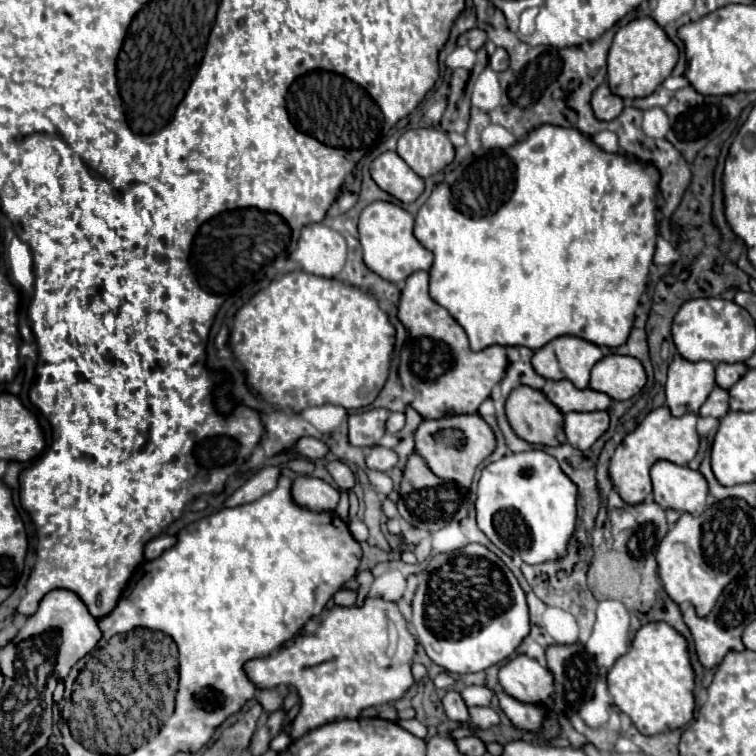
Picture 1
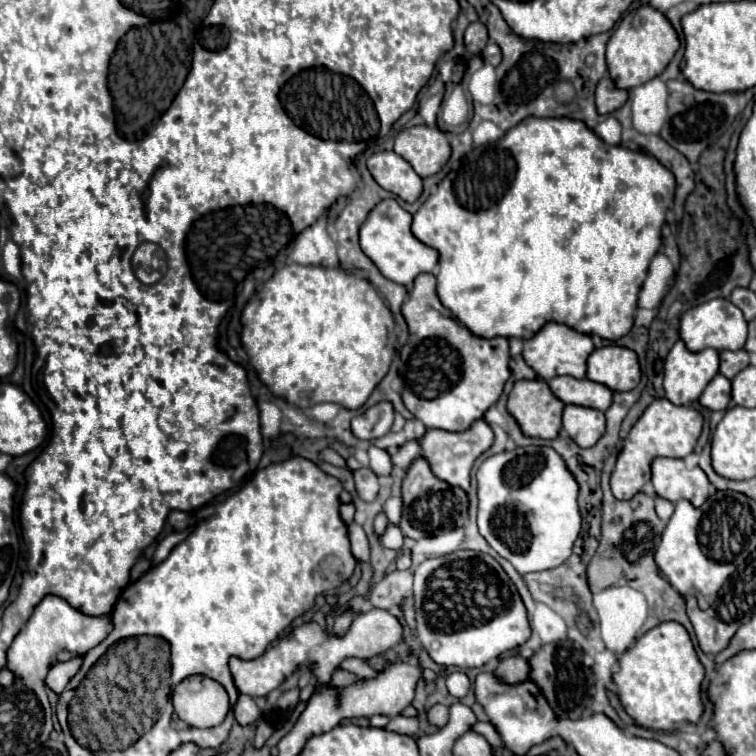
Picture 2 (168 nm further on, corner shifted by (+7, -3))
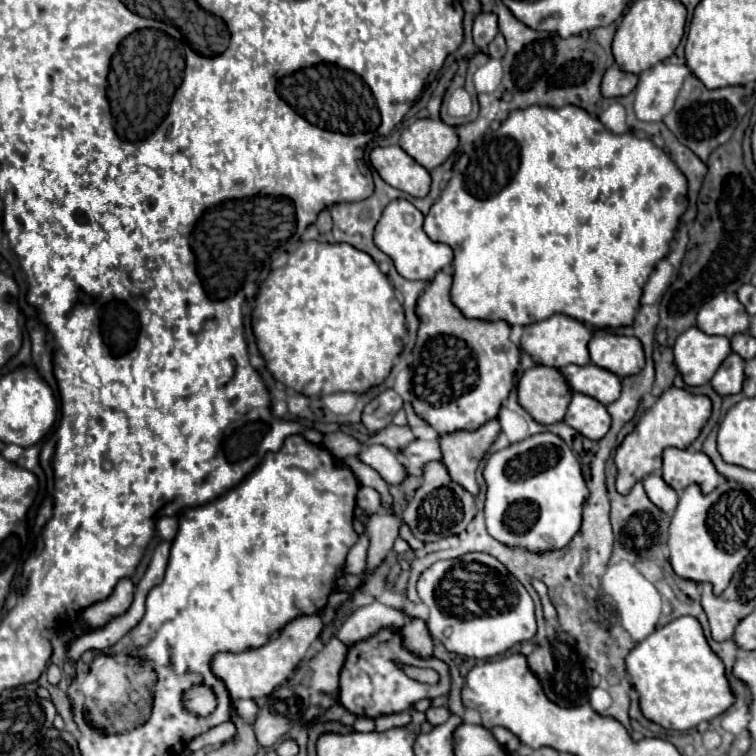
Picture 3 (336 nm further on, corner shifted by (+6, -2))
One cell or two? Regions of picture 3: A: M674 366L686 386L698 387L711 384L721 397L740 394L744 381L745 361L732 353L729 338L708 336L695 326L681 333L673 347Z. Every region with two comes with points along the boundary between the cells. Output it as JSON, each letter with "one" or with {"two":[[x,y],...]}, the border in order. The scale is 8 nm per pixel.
{"A":{"two":[[731,352],[721,362],[709,383]]}}

